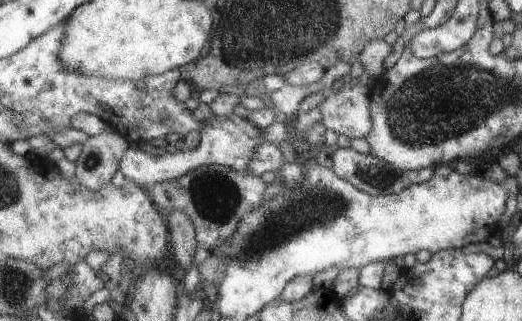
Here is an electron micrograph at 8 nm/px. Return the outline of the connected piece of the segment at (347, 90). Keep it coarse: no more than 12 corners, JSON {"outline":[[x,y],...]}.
{"outline":[[353,63],[329,68],[319,107],[329,130],[352,138],[374,131],[372,89],[339,75]]}

